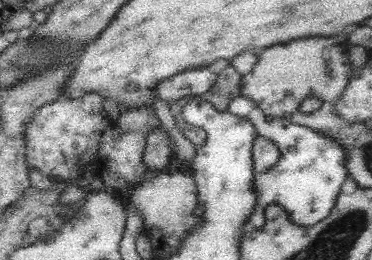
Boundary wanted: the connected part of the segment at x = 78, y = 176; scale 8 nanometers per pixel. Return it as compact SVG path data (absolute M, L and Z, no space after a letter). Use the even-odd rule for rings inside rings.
M95 92L76 98L64 95L36 111L35 118L27 124L25 132L27 163L31 169L40 169L54 180L63 180L69 185L79 184L92 193L106 192L124 204L132 196L133 191L148 180L146 176L150 170L144 162L148 138L134 131L121 133L117 122L106 117L106 111L102 107L102 98L102 95Z

